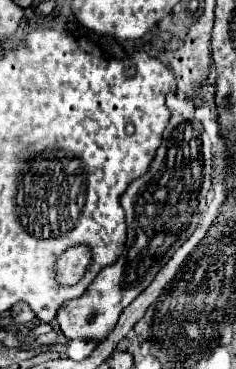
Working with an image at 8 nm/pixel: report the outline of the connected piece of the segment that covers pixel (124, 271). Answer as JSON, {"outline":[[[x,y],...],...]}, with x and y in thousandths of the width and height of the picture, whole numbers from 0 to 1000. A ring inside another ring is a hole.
{"outline":[[[725,247],[708,252],[708,290],[725,295],[725,328],[699,344],[691,388],[631,469],[572,485],[513,534],[513,556],[538,577],[538,659],[521,691],[504,691],[479,718],[428,729],[352,805],[284,816],[242,848],[242,870],[284,919],[445,924],[521,837],[640,772],[674,729],[699,724],[733,686],[792,653],[801,615],[835,604],[843,572],[869,561],[903,474],[894,377],[826,322],[826,285],[809,274],[758,268],[742,247]]]}

